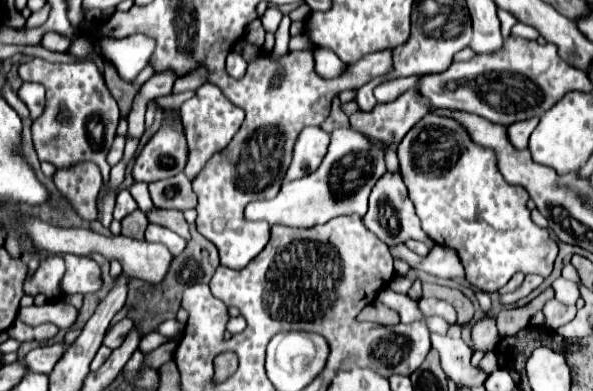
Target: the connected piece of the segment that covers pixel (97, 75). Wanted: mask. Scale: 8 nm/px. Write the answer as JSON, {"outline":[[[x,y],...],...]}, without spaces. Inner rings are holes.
{"outline":[[[33,58],[19,66],[19,76],[23,82],[43,84],[47,90],[45,112],[33,120],[31,126],[39,160],[47,160],[57,168],[67,168],[81,160],[93,160],[101,168],[105,186],[109,186],[111,166],[107,164],[107,154],[111,150],[121,114],[99,66],[89,60],[75,64],[53,64],[43,58]]]}

